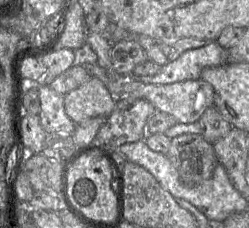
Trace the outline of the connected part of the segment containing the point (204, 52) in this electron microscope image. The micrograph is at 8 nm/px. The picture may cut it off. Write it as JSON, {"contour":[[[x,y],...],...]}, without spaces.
{"contour":[[[210,41],[204,47],[183,52],[177,59],[163,65],[157,74],[135,79],[146,84],[171,84],[196,80],[200,78],[203,69],[229,63],[229,60],[227,49],[216,41]]]}

